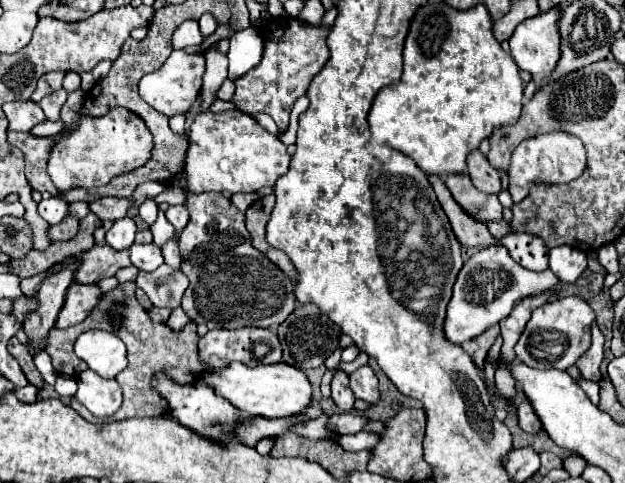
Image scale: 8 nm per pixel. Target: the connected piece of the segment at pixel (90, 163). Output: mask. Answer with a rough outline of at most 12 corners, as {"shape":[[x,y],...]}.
{"shape":[[83,91],[61,109],[49,151],[59,191],[103,187],[141,167],[153,139],[115,107],[87,117]]}

